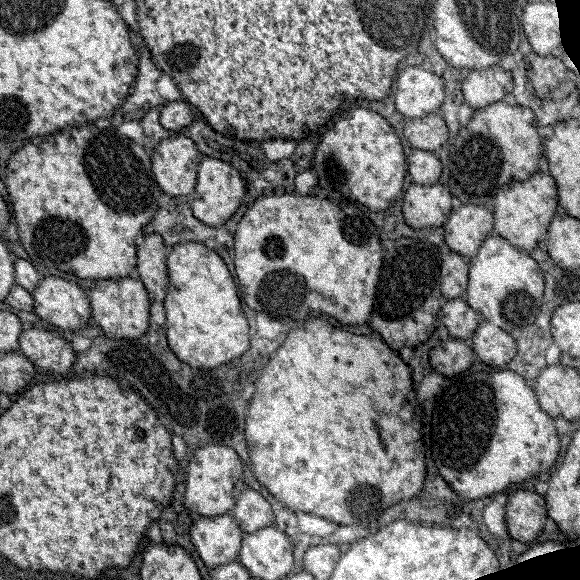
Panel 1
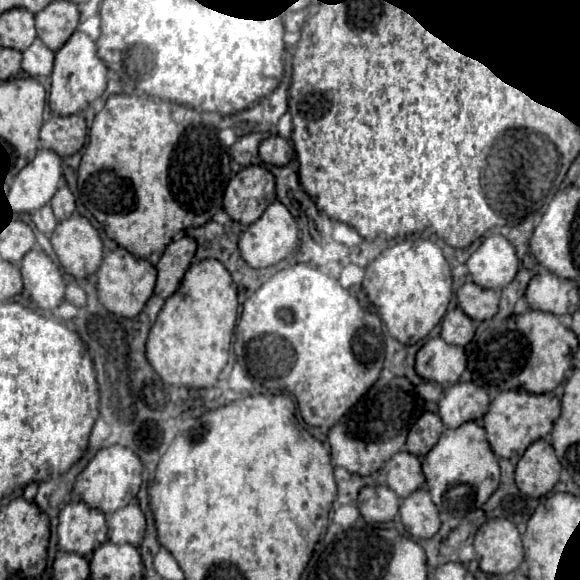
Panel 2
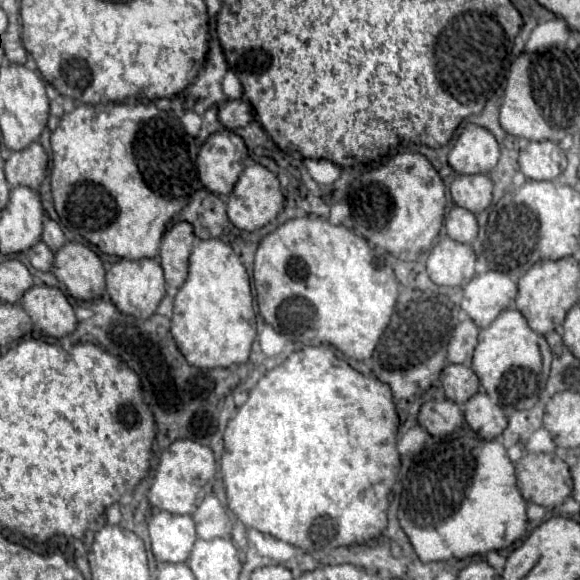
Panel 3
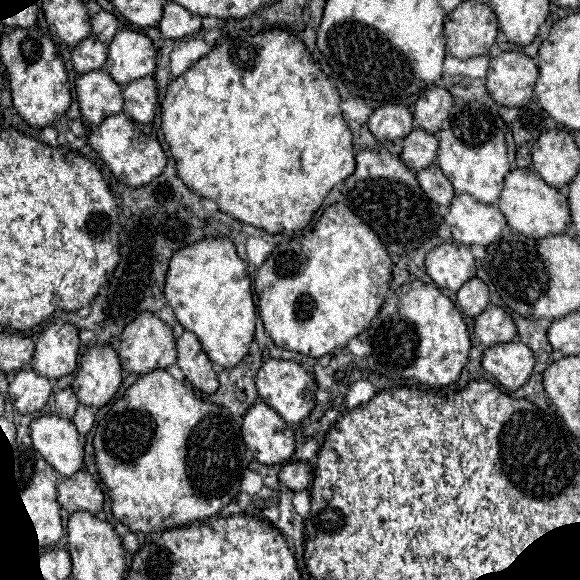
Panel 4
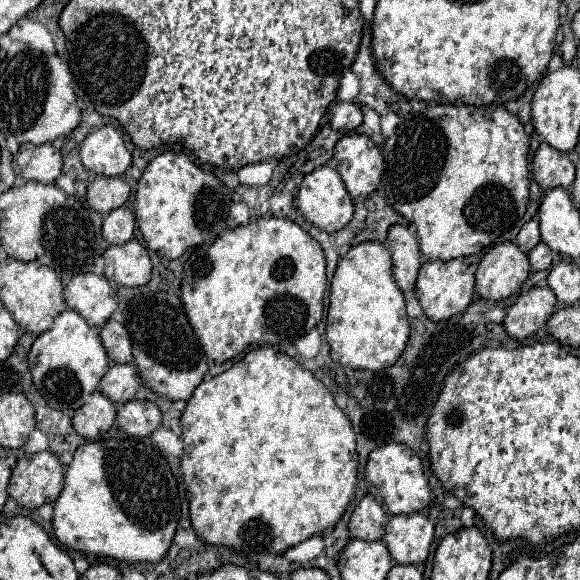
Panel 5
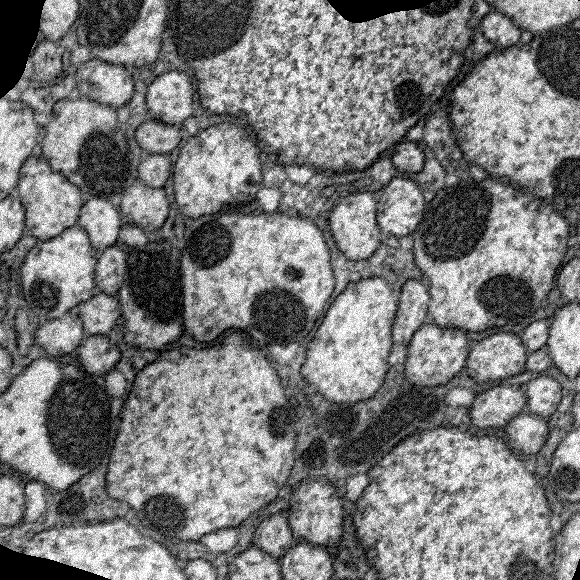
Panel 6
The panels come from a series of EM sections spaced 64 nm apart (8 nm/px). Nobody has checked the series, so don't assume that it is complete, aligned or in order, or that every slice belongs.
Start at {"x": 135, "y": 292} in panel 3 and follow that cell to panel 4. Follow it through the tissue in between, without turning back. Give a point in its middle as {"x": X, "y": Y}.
{"x": 147, "y": 344}

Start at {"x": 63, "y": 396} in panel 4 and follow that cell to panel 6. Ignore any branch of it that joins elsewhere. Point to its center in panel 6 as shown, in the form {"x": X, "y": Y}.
{"x": 538, "y": 361}

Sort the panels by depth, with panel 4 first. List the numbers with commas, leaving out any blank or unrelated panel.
4, 3, 5, 1, 2, 6

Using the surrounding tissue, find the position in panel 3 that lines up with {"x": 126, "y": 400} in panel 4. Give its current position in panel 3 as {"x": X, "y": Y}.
{"x": 100, "y": 239}

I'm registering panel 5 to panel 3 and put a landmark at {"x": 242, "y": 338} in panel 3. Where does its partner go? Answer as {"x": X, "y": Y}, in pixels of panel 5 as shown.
{"x": 337, "y": 338}

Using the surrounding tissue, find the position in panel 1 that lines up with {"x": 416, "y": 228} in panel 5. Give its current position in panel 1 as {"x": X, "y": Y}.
{"x": 135, "y": 239}

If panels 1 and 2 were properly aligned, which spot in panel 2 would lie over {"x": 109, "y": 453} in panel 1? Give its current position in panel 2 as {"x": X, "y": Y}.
{"x": 38, "y": 398}

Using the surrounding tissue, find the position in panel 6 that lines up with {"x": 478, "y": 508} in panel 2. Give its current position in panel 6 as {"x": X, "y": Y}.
{"x": 21, "y": 290}

